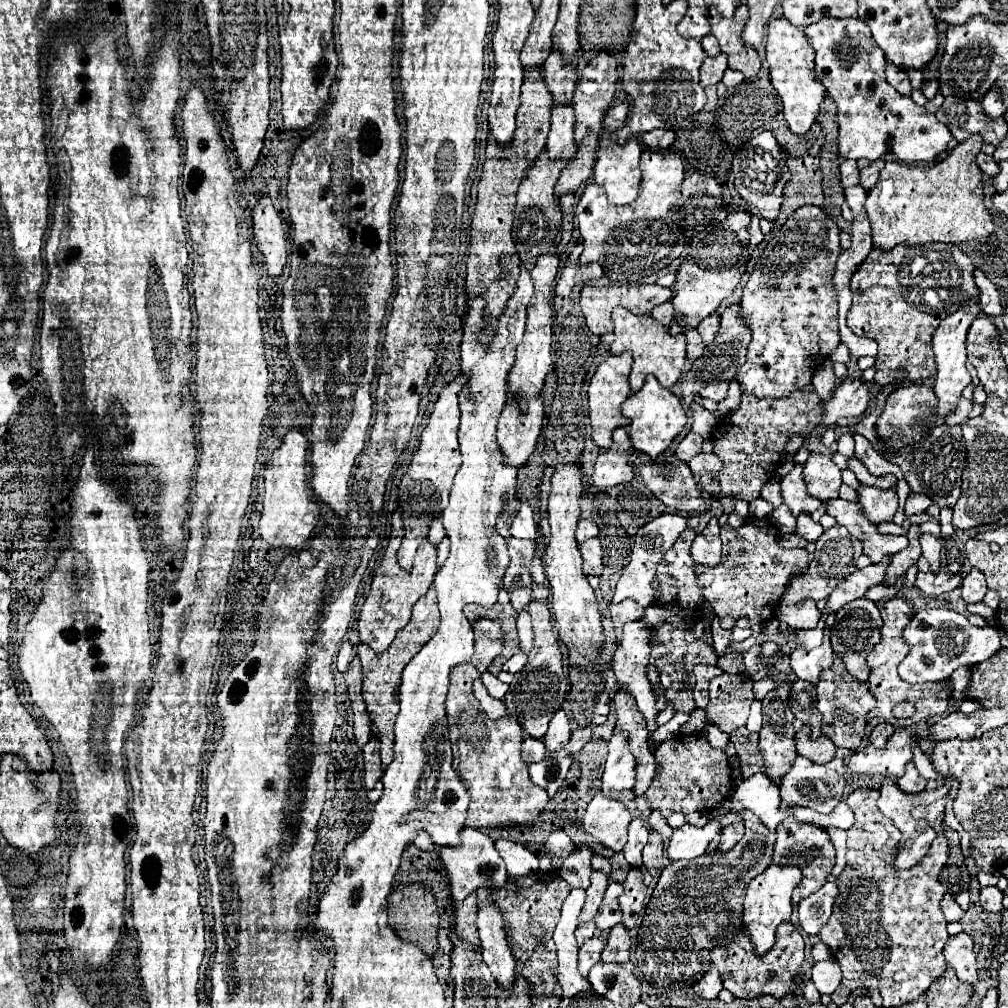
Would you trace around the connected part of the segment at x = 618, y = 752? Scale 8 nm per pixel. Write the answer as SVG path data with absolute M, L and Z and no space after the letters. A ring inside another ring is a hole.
M614 731L608 747L608 759L602 775L602 793L612 795L624 789L632 789L636 761L626 745L622 731Z

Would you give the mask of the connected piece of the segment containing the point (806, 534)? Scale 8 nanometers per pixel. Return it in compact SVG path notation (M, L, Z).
M800 515L798 519L796 519L798 523L796 523L796 535L800 535L802 539L806 539L806 541L818 541L818 537L822 535L822 525L820 523L814 523L812 519L810 519L810 515Z

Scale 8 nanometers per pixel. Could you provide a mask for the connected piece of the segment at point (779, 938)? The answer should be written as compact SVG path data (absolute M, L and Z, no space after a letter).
M784 921L776 929L776 943L768 953L758 955L746 927L740 927L736 935L726 941L726 945L712 947L710 959L712 959L712 967L716 967L722 975L724 989L734 993L734 997L754 999L760 993L766 993L766 995L774 995L776 999L782 999L784 995L790 995L792 979L796 977L800 965L804 963L804 949L806 943L798 927L792 921Z

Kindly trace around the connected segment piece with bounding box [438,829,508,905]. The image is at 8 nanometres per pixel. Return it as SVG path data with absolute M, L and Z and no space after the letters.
M462 829L460 839L462 839L462 843L456 847L450 847L450 845L438 847L440 861L444 863L448 877L450 877L450 889L452 889L454 905L460 905L470 893L474 893L480 887L492 885L492 887L502 889L508 883L504 861L500 859L498 851L494 849L494 841L488 835L480 833L478 829Z

